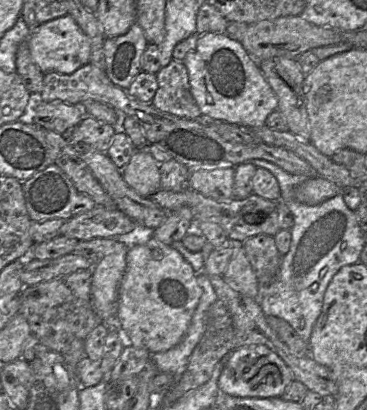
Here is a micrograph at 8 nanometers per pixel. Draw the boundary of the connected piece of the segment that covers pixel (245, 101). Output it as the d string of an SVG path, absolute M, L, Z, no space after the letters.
M205 33L196 47L182 60L189 74L191 93L202 116L215 122L227 122L242 128L265 125L267 116L277 109L277 97L243 45L225 33Z

